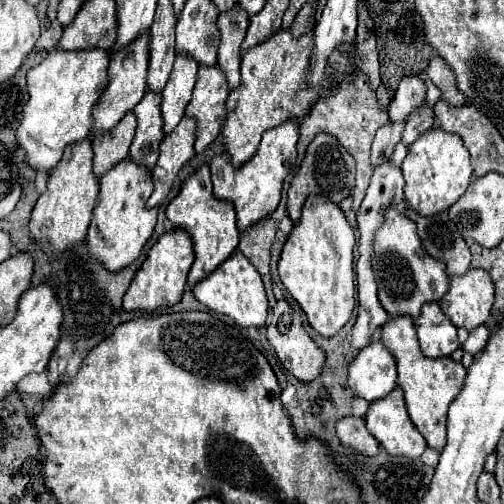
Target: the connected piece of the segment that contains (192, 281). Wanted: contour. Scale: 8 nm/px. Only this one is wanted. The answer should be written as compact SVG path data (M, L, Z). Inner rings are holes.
M204 165L200 167L180 189L174 201L166 207L166 217L174 229L182 229L190 235L194 245L194 263L188 273L188 289L192 289L198 281L206 279L220 263L224 263L238 247L240 231L236 227L236 213L232 203L220 201L212 193L210 169Z

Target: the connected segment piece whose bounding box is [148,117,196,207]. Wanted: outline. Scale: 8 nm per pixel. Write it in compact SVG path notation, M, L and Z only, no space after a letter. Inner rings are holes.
M184 117L178 123L178 127L160 143L160 157L152 171L154 193L148 199L148 207L158 207L164 203L174 185L174 179L184 169L184 165L188 165L188 161L194 157L194 129L196 123Z

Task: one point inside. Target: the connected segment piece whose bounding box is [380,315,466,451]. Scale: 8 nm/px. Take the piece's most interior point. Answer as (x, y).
(429, 385)

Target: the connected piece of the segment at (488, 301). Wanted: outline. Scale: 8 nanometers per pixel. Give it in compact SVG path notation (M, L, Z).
M470 267L464 275L450 277L448 293L442 297L440 307L456 327L472 331L490 321L494 303L494 283L482 269Z

